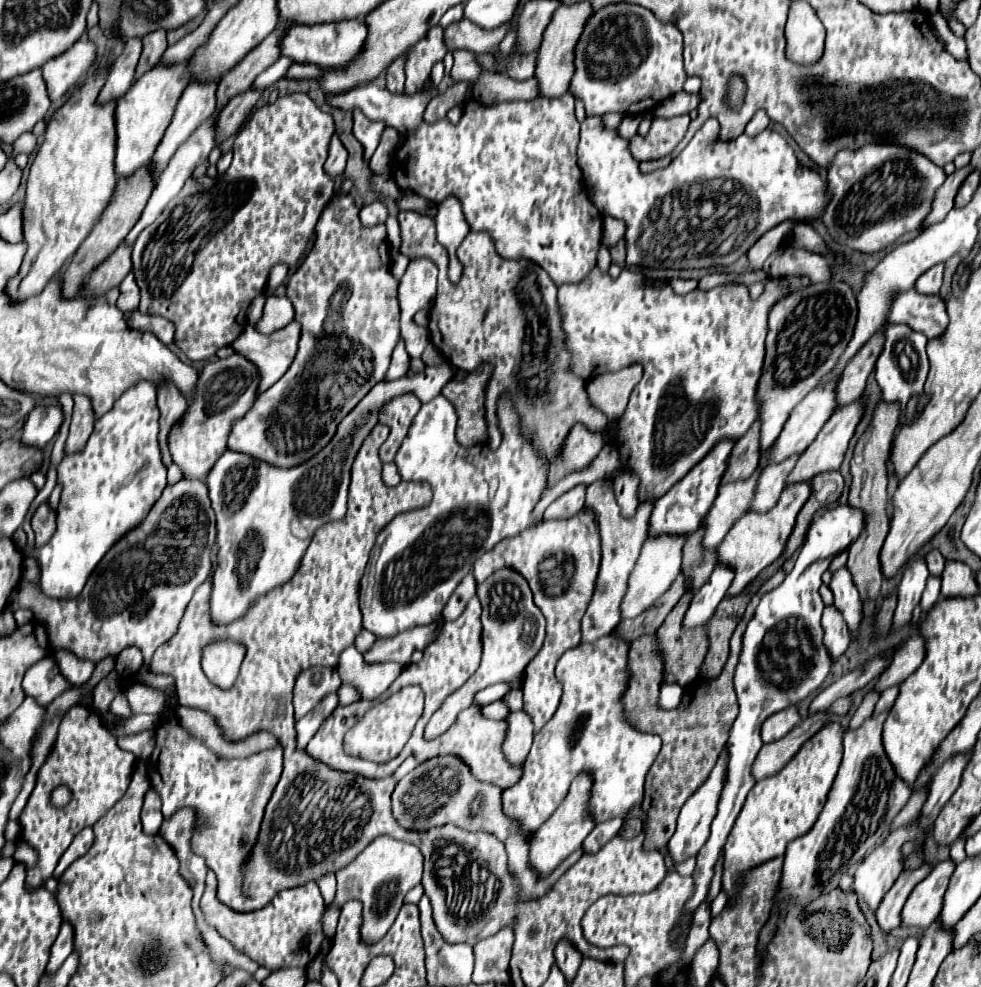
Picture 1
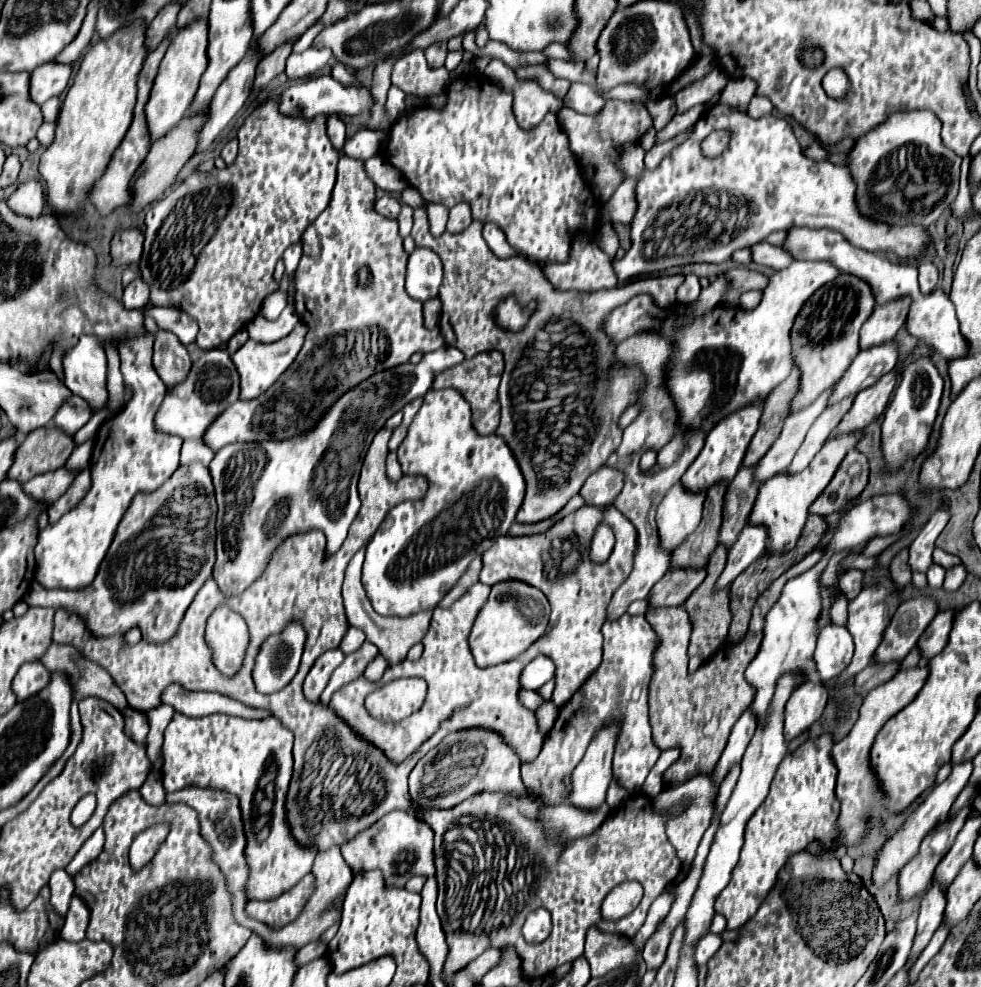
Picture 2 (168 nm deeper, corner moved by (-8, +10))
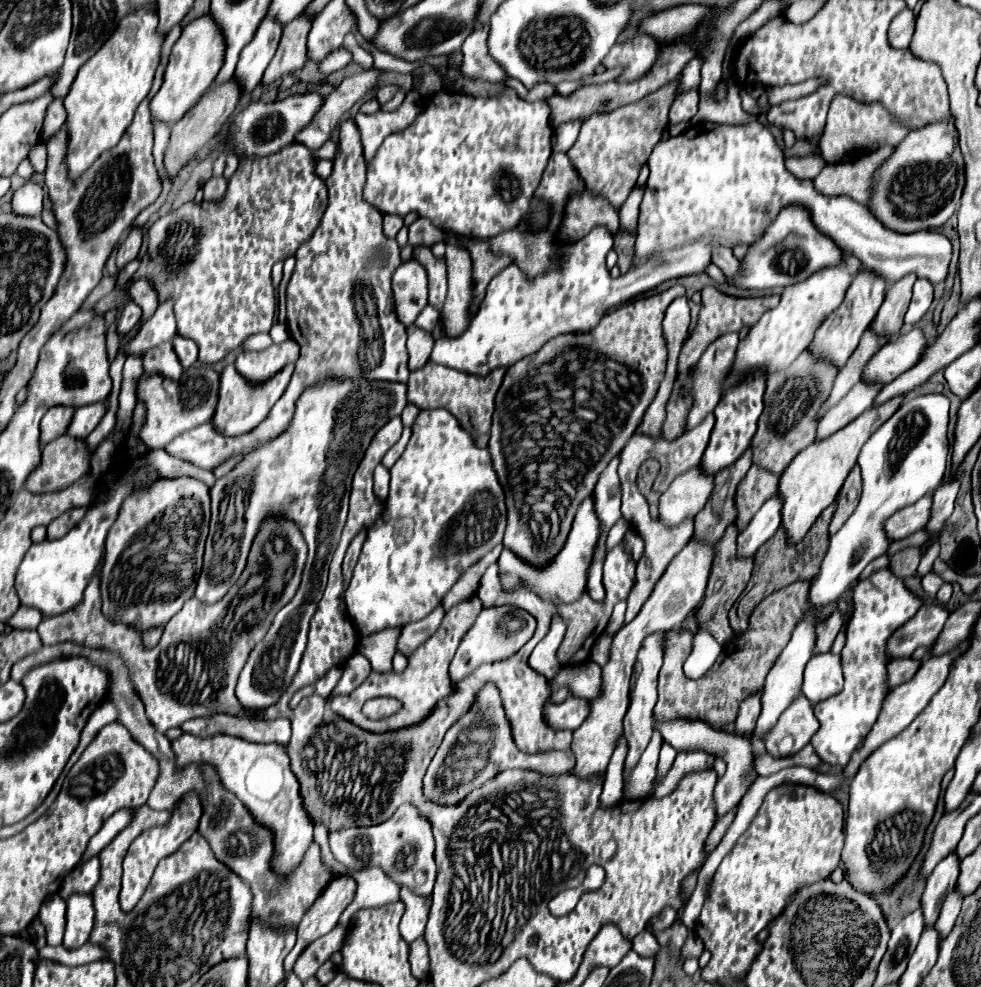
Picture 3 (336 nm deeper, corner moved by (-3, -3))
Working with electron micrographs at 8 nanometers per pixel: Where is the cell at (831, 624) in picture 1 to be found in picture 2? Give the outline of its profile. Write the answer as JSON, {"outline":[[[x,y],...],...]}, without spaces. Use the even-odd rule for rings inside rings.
{"outline":[[[831,621],[821,629],[815,663],[821,681],[829,681],[845,671],[853,657],[853,635],[845,625],[833,625]]]}

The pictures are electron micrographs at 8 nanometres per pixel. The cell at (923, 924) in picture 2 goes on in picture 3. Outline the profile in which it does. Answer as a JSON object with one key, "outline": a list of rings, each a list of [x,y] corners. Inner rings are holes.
{"outline":[[[950,852],[944,860],[938,862],[934,872],[928,876],[926,890],[922,894],[922,908],[924,908],[924,924],[934,926],[936,916],[940,912],[940,904],[944,902],[944,896],[956,884],[960,874],[960,860],[956,852]]]}

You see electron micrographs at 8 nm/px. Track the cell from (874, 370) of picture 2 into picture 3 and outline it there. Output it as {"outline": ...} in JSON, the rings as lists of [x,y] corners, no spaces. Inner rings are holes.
{"outline":[[[914,328],[908,334],[892,336],[890,342],[880,348],[868,366],[864,368],[864,380],[888,384],[908,368],[912,368],[926,348],[926,338],[922,330]]]}

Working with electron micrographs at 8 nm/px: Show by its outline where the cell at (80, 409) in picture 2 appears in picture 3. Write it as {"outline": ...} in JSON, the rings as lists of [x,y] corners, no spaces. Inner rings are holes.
{"outline":[[[96,402],[96,404],[76,408],[76,414],[74,414],[74,420],[68,428],[68,434],[84,440],[100,424],[104,414],[106,414],[106,402]]]}

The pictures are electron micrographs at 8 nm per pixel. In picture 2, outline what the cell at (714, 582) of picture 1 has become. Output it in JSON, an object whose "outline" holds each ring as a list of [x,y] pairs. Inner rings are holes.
{"outline":[[[745,525],[745,529],[741,531],[737,543],[729,549],[727,555],[727,563],[723,573],[717,577],[715,587],[727,587],[735,581],[735,577],[745,571],[745,567],[749,567],[749,563],[755,563],[761,553],[765,551],[765,543],[767,543],[767,531],[761,525]]]}

